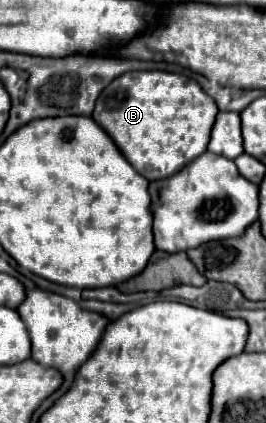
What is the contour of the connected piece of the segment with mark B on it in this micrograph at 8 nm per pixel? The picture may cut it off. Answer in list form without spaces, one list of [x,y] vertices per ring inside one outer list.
[[[132,71],[120,75],[102,91],[94,107],[92,119],[114,139],[116,147],[124,153],[128,163],[142,177],[154,181],[178,173],[186,163],[190,163],[206,151],[216,113],[218,107],[214,107],[214,99],[210,99],[210,95],[206,95],[192,77],[166,71]]]

